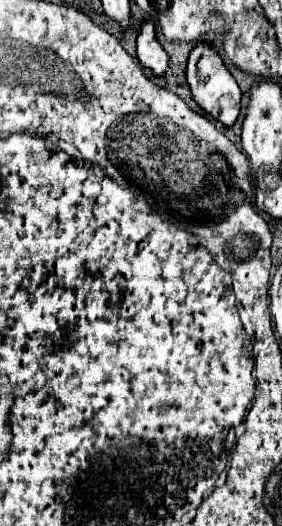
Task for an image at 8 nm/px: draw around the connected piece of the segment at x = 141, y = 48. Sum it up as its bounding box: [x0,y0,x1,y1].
[137,20,169,76]

